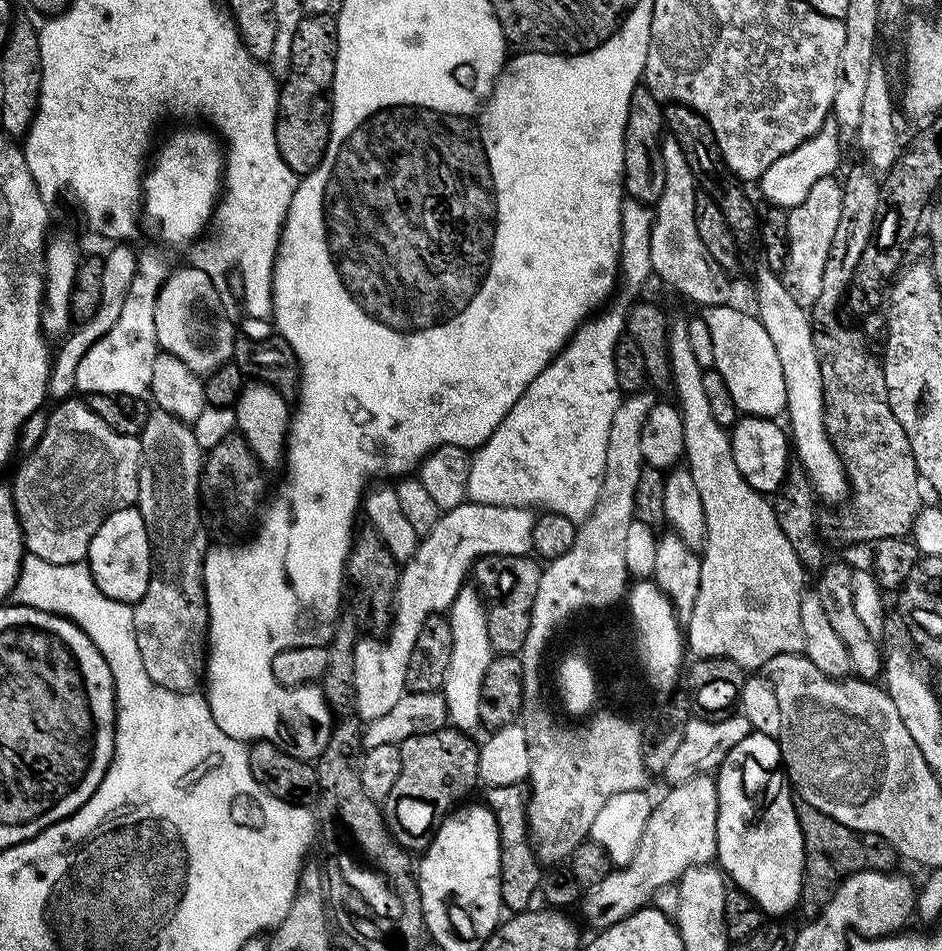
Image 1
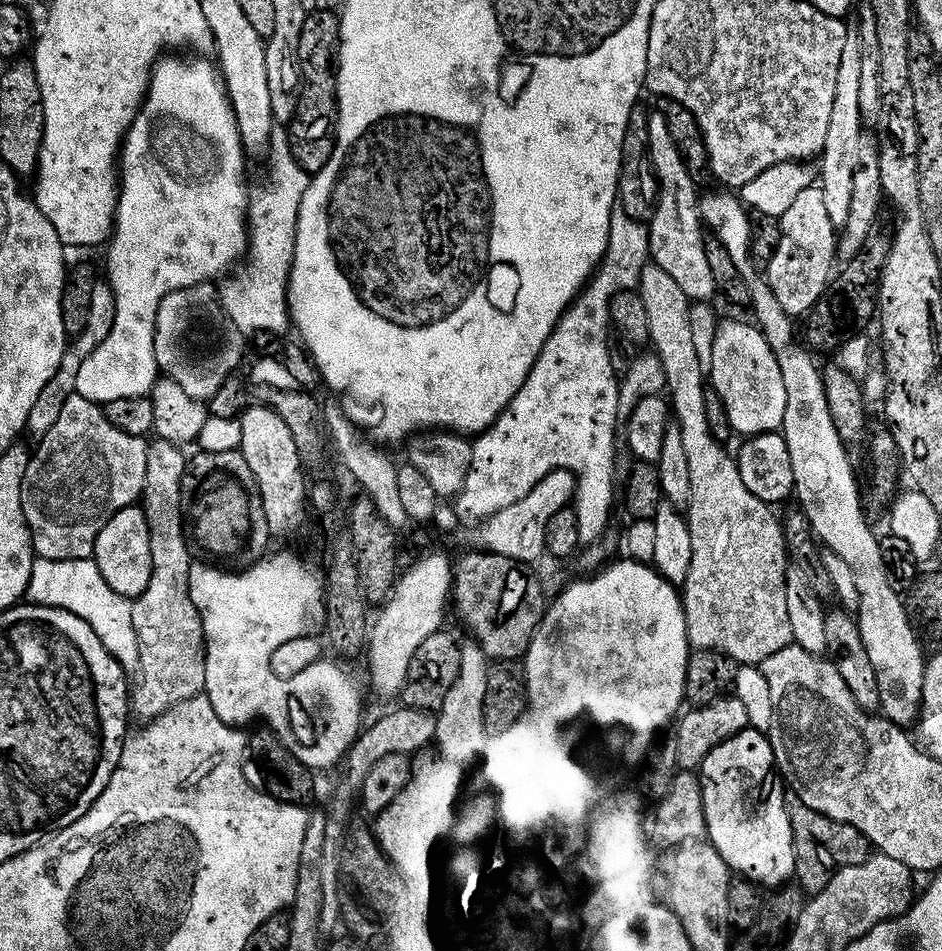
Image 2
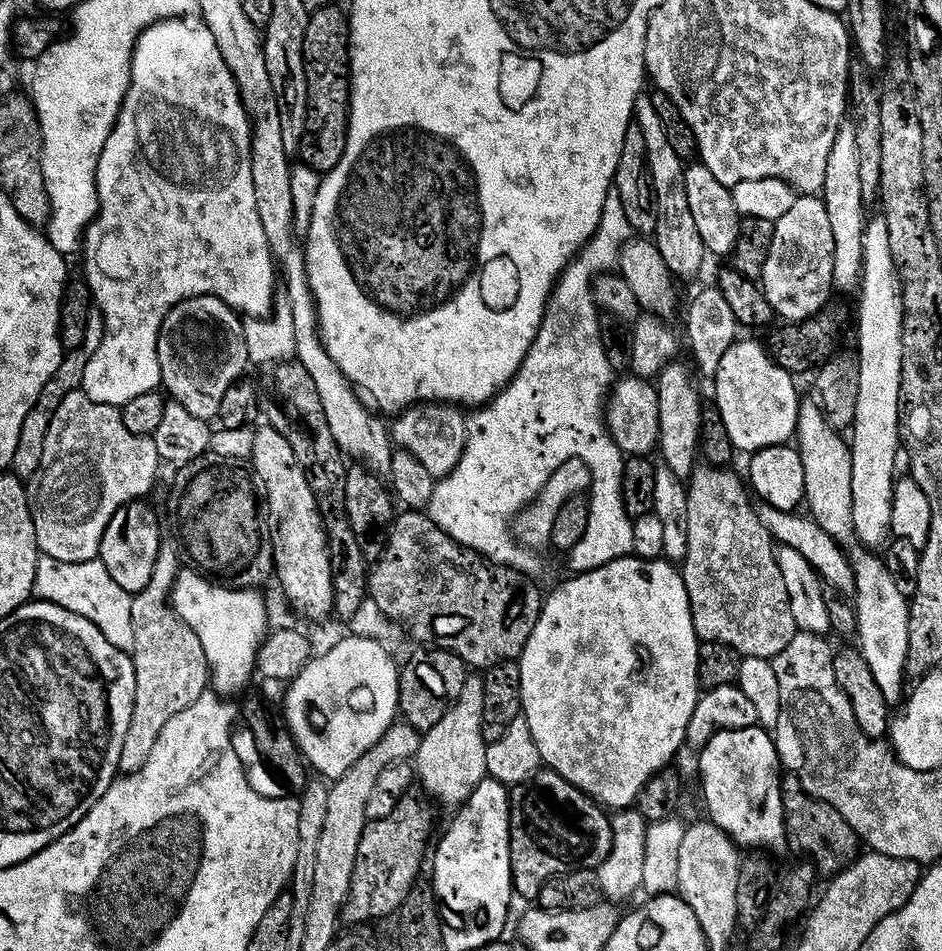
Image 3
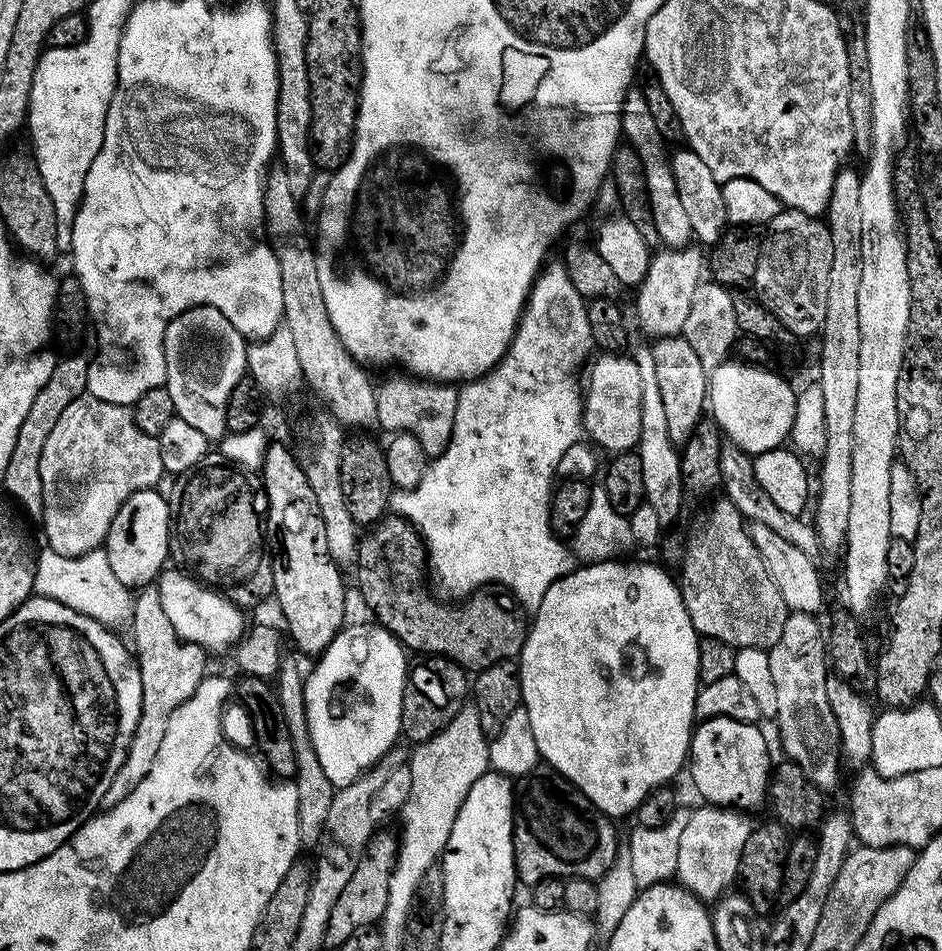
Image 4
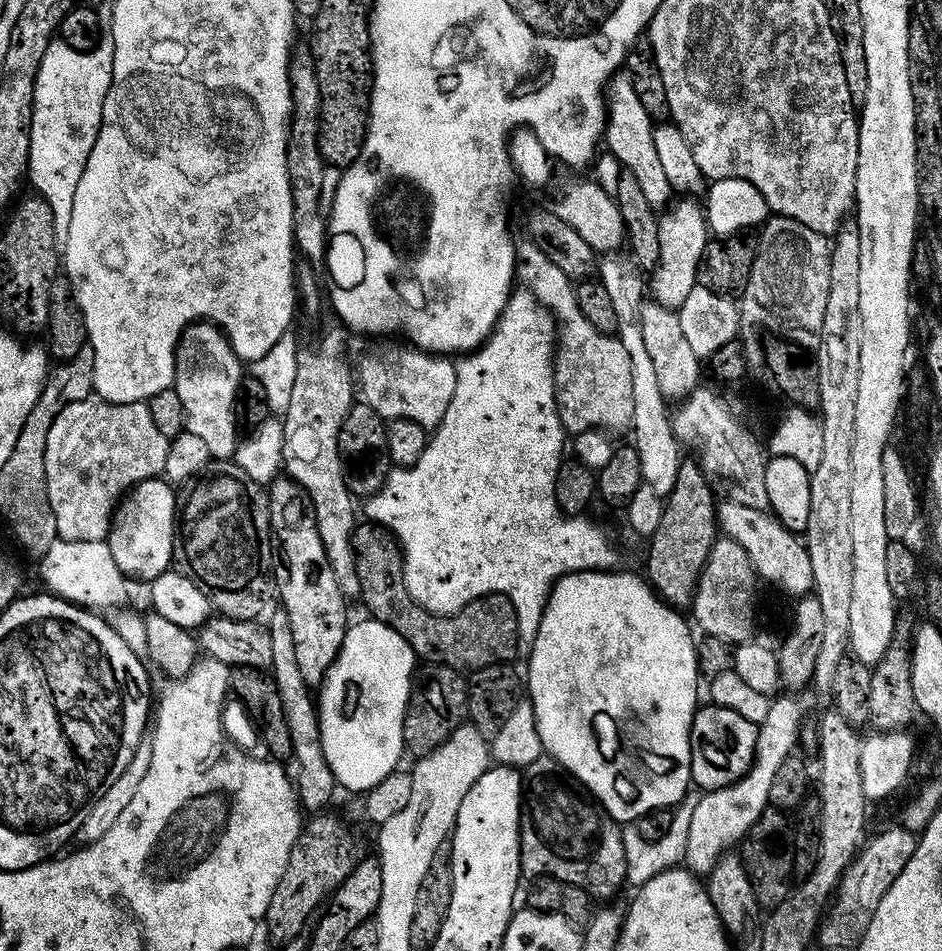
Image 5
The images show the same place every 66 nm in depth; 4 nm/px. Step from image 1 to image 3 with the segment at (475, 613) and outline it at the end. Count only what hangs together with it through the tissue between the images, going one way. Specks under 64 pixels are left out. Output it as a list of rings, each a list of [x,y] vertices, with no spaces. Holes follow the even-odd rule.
[[[470,674],[459,694],[451,701],[442,718],[428,728],[413,757],[415,775],[425,790],[446,806],[457,807],[468,800],[478,782],[485,779],[487,744],[481,734],[484,679]]]

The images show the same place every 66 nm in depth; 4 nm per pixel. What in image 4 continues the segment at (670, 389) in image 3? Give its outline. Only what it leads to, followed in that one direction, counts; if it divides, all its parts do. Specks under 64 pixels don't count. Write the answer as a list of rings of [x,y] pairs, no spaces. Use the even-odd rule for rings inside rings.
[[[683,335],[657,339],[651,345],[651,350],[657,363],[655,373],[658,374],[658,387],[662,394],[663,409],[666,410],[667,429],[672,443],[683,446],[696,423],[705,415],[709,373]]]

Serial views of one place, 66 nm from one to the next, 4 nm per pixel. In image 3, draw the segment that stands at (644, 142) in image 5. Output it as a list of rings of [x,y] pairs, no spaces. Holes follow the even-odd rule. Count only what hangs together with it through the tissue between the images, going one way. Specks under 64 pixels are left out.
[[[651,95],[637,96],[634,123],[642,130],[642,138],[646,138],[648,177],[652,180],[652,192],[656,195],[656,230],[654,233],[656,249],[658,254],[662,254],[673,277],[692,276],[703,266],[706,249],[702,238],[699,237],[697,227],[694,226],[689,203],[686,202],[686,186],[683,185],[685,165],[680,164],[681,153],[676,152],[674,146],[670,146],[670,138],[662,126],[662,118],[658,118],[658,110],[654,110]]]

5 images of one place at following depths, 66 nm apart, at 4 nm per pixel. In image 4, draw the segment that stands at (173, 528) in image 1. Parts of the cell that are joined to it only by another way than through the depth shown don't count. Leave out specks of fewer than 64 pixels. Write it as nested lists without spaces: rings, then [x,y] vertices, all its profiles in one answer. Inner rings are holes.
[[[149,586],[139,589],[134,596],[134,618],[130,629],[131,647],[134,649],[136,665],[142,674],[142,710],[138,718],[138,726],[134,726],[134,734],[130,738],[130,746],[126,750],[126,758],[122,766],[118,766],[118,774],[114,774],[114,782],[106,789],[103,807],[112,808],[146,774],[150,774],[150,766],[154,766],[154,758],[158,758],[158,750],[162,747],[162,738],[166,738],[166,726],[170,726],[170,714],[178,710],[182,702],[189,700],[204,680],[209,657],[199,644],[183,640],[170,626],[170,618],[162,610],[162,598],[159,587]]]

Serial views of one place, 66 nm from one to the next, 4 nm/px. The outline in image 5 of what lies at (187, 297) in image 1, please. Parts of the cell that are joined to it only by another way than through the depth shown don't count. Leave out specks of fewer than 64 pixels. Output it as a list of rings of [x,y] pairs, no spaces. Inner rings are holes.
[[[196,321],[184,328],[176,344],[173,388],[182,401],[185,431],[205,442],[213,458],[231,459],[238,443],[235,419],[237,386],[244,375],[242,362],[227,336],[212,321]]]

